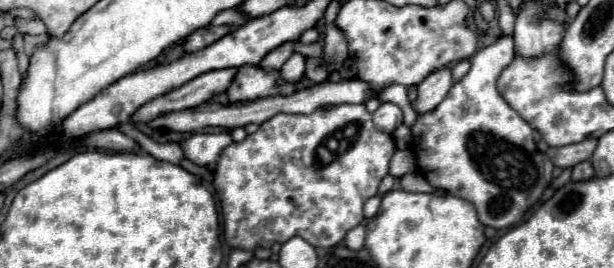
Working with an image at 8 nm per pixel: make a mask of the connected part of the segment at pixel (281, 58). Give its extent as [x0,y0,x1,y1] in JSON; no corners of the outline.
[261,41,297,69]

